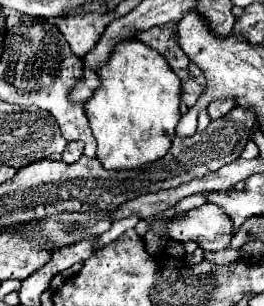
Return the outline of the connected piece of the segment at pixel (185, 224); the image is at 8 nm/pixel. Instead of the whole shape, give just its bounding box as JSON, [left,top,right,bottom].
[165,204,233,252]

